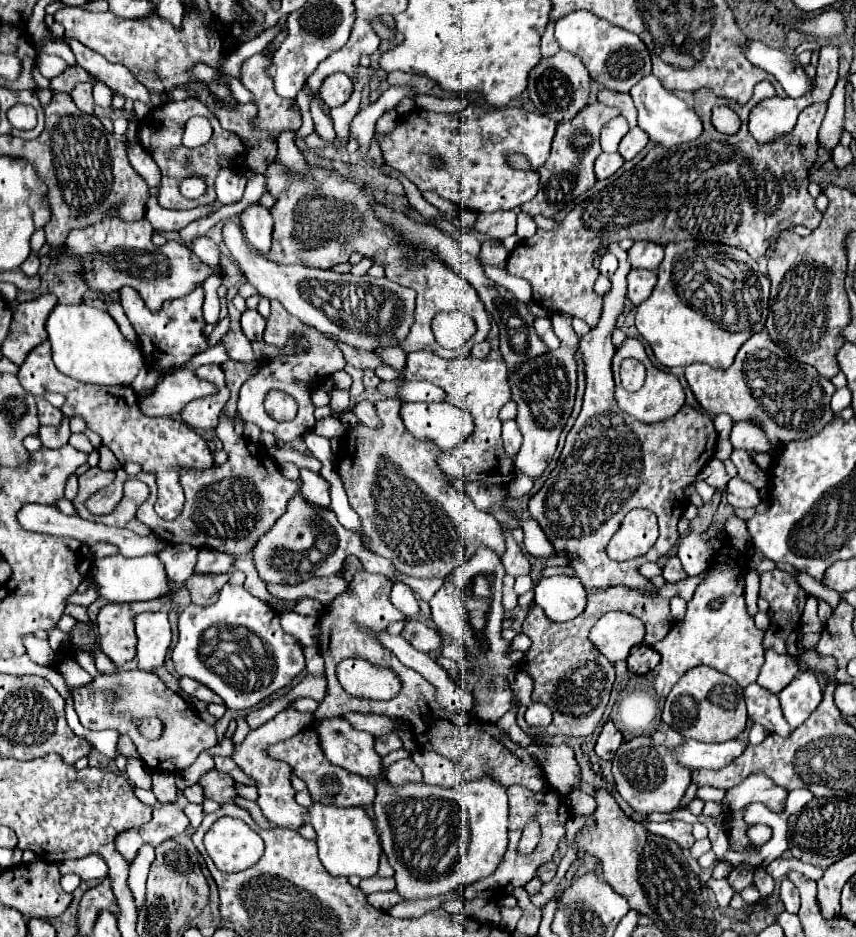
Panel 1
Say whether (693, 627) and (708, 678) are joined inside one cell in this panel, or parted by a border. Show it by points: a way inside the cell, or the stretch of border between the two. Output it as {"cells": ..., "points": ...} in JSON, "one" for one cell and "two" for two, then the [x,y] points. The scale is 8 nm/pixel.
{"cells":"two","points":[[671,691],[674,685],[679,683],[680,679],[690,669],[700,665],[713,667],[729,675],[732,679],[736,680],[740,687],[744,688]]}

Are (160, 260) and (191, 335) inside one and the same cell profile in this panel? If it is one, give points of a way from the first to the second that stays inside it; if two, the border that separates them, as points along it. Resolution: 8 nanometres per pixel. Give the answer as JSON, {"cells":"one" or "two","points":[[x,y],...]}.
{"cells":"two","points":[[152,311],[160,311],[165,302],[181,299],[192,293],[196,287],[201,286]]}

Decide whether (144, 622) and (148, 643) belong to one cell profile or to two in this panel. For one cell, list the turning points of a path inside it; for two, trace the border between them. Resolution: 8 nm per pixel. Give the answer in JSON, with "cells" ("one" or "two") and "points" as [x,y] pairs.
{"cells":"one","points":[[141,633]]}

